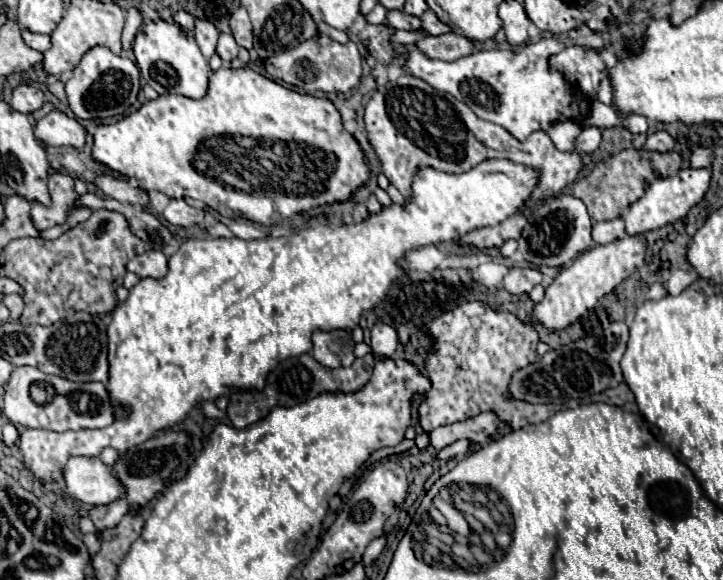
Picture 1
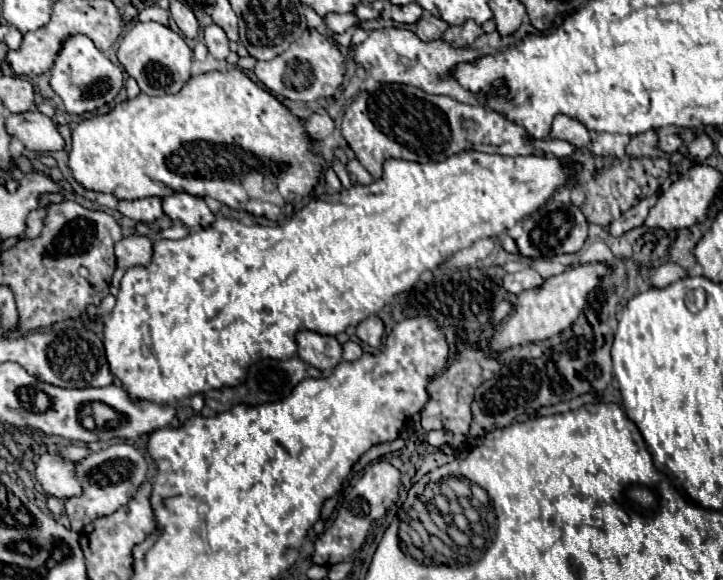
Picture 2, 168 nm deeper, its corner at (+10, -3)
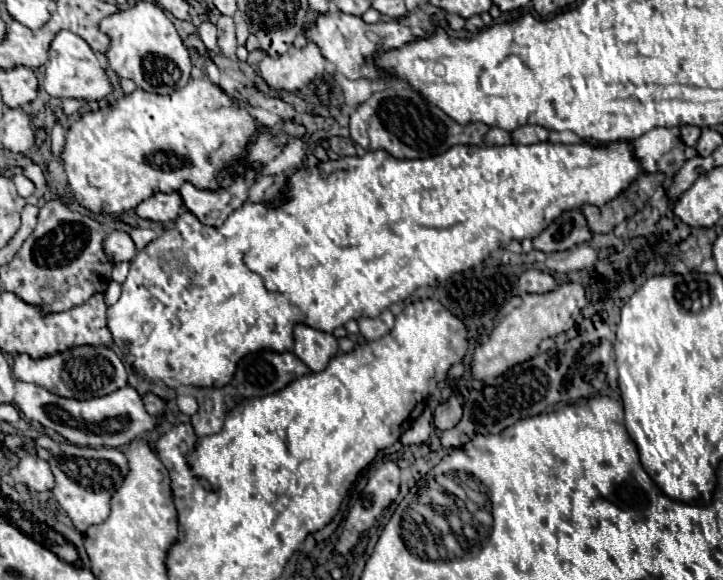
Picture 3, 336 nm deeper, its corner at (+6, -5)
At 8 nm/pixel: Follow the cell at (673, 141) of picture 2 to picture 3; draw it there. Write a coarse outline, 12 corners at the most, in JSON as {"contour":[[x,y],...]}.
{"contour":[[682,126],[680,140],[686,146],[696,146],[700,128]]}

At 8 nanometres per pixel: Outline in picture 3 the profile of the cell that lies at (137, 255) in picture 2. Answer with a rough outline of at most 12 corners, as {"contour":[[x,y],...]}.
{"contour":[[110,232],[110,260],[130,262],[138,252],[130,234]]}

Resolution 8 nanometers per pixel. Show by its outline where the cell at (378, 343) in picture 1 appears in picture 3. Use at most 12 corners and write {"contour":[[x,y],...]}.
{"contour":[[392,316],[358,318],[360,334],[378,340],[390,332]]}

